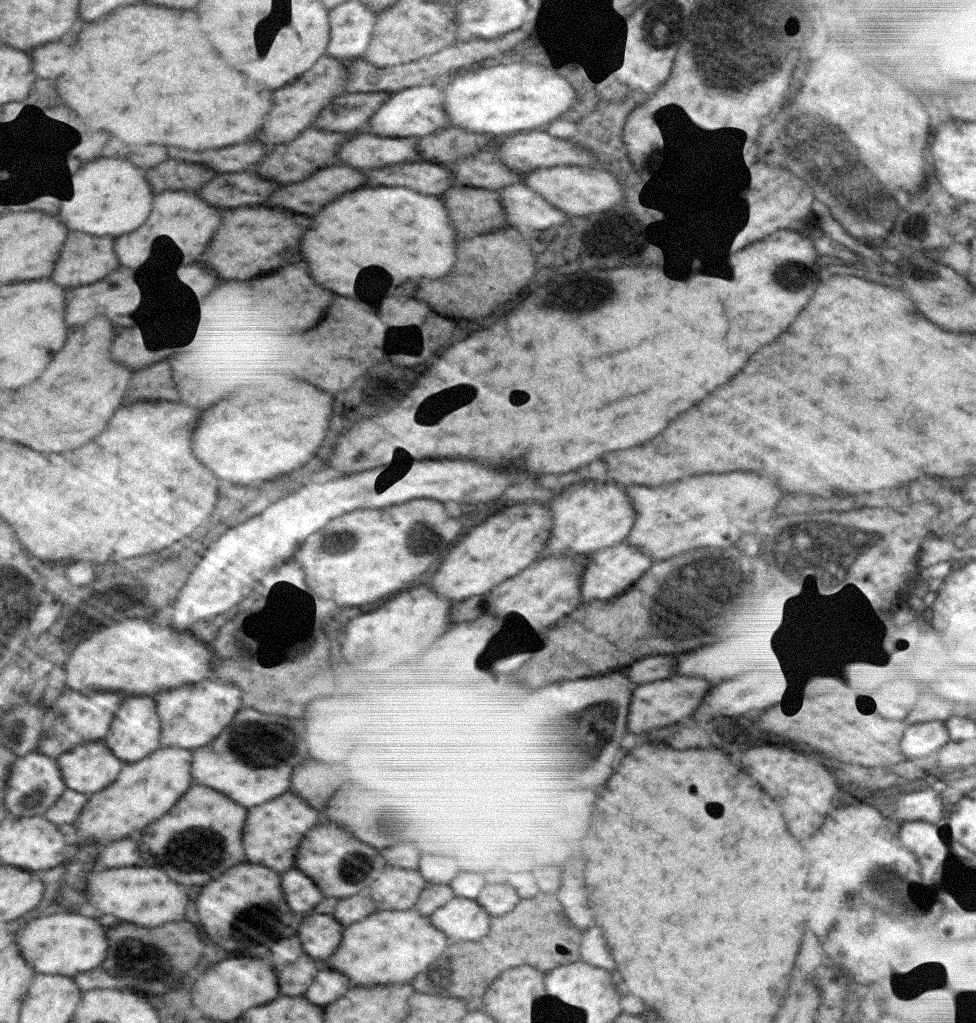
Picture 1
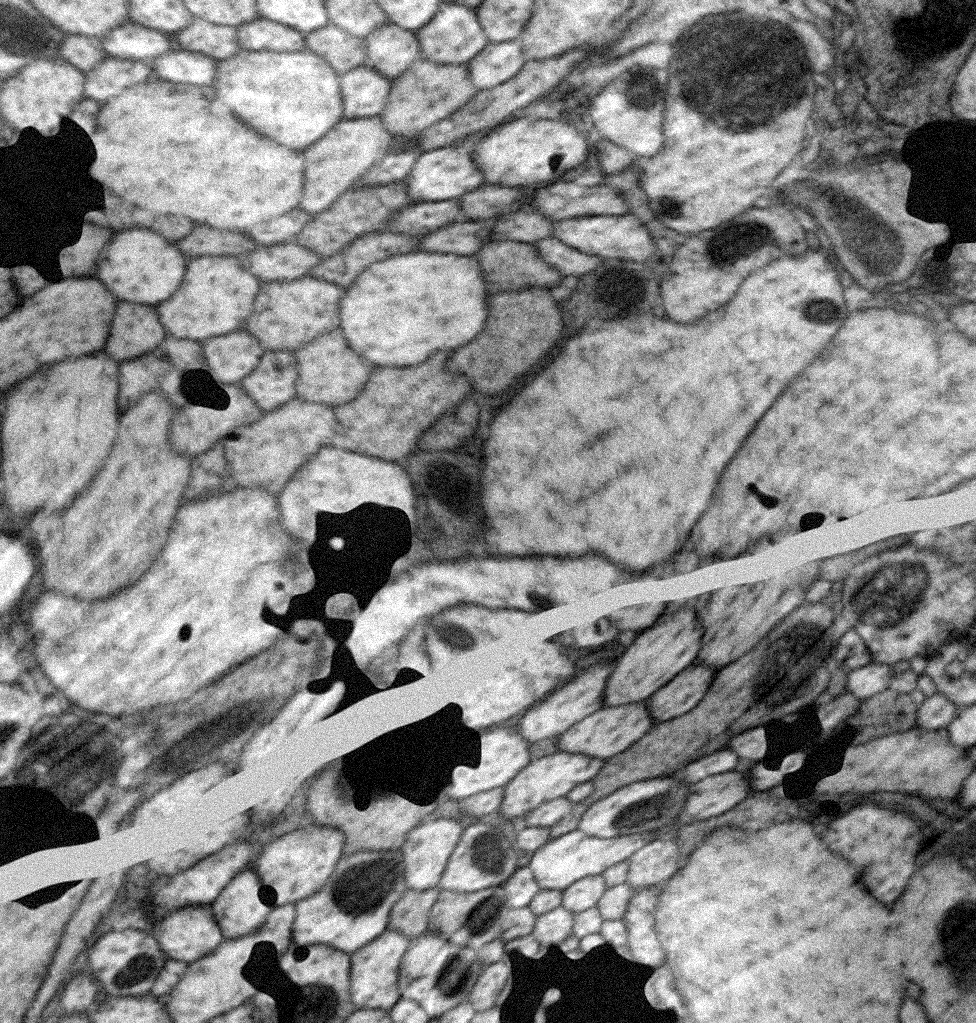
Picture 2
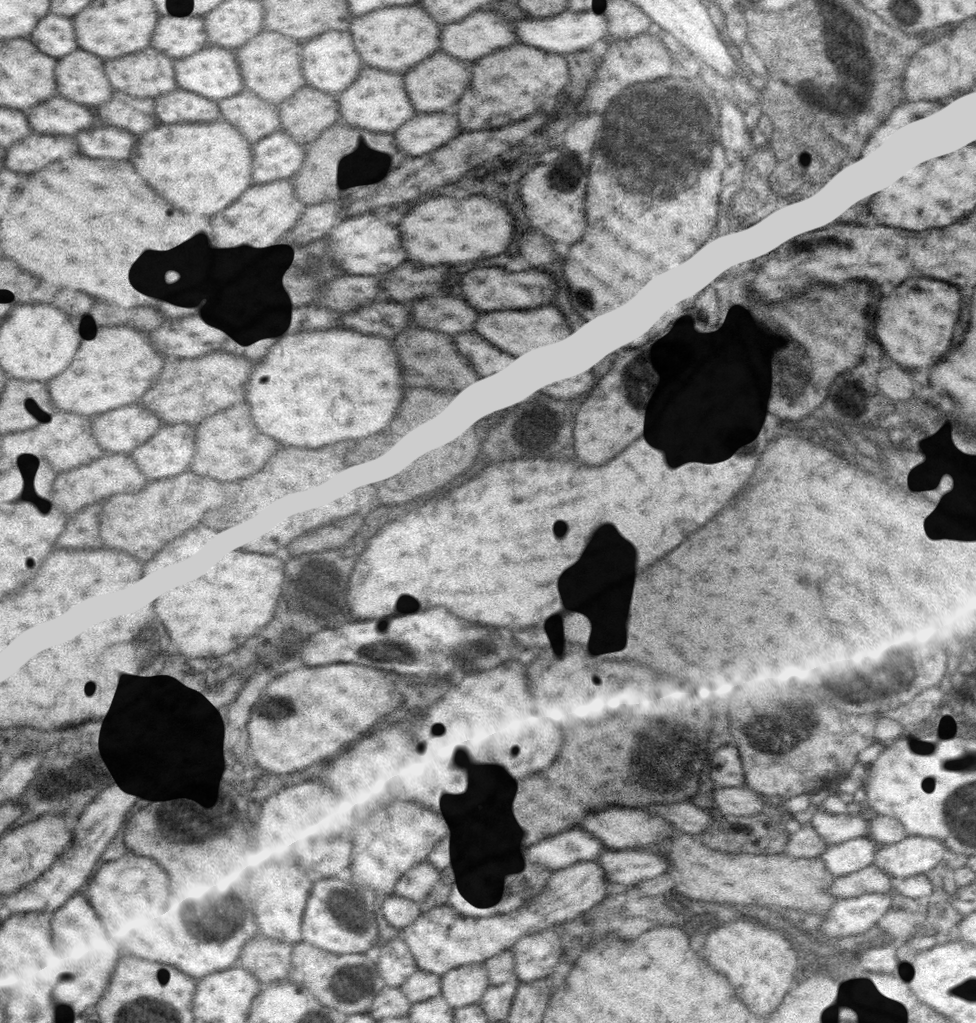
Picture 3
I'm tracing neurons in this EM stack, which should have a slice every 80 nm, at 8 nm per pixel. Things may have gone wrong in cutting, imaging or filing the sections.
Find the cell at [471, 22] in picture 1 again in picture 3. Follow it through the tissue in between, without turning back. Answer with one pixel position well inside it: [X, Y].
[425, 133]

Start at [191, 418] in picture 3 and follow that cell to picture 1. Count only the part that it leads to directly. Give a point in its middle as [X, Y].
[253, 242]

